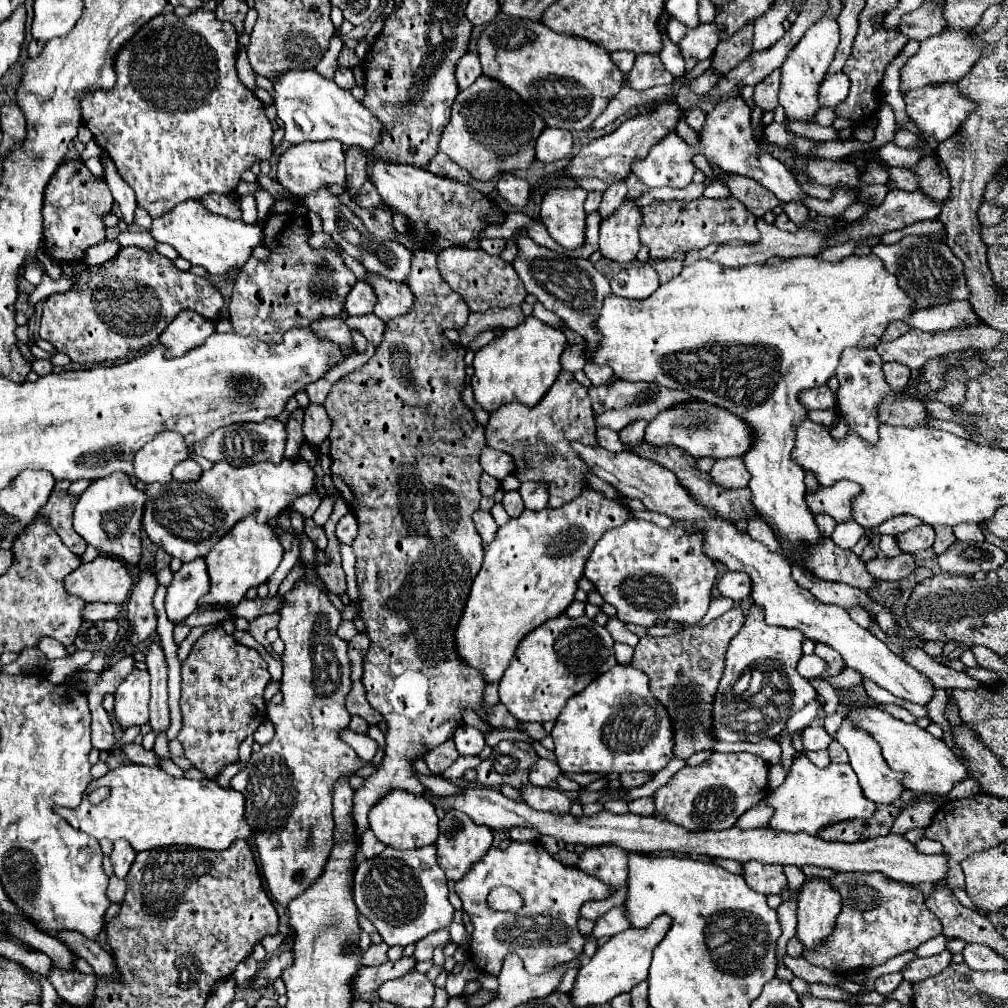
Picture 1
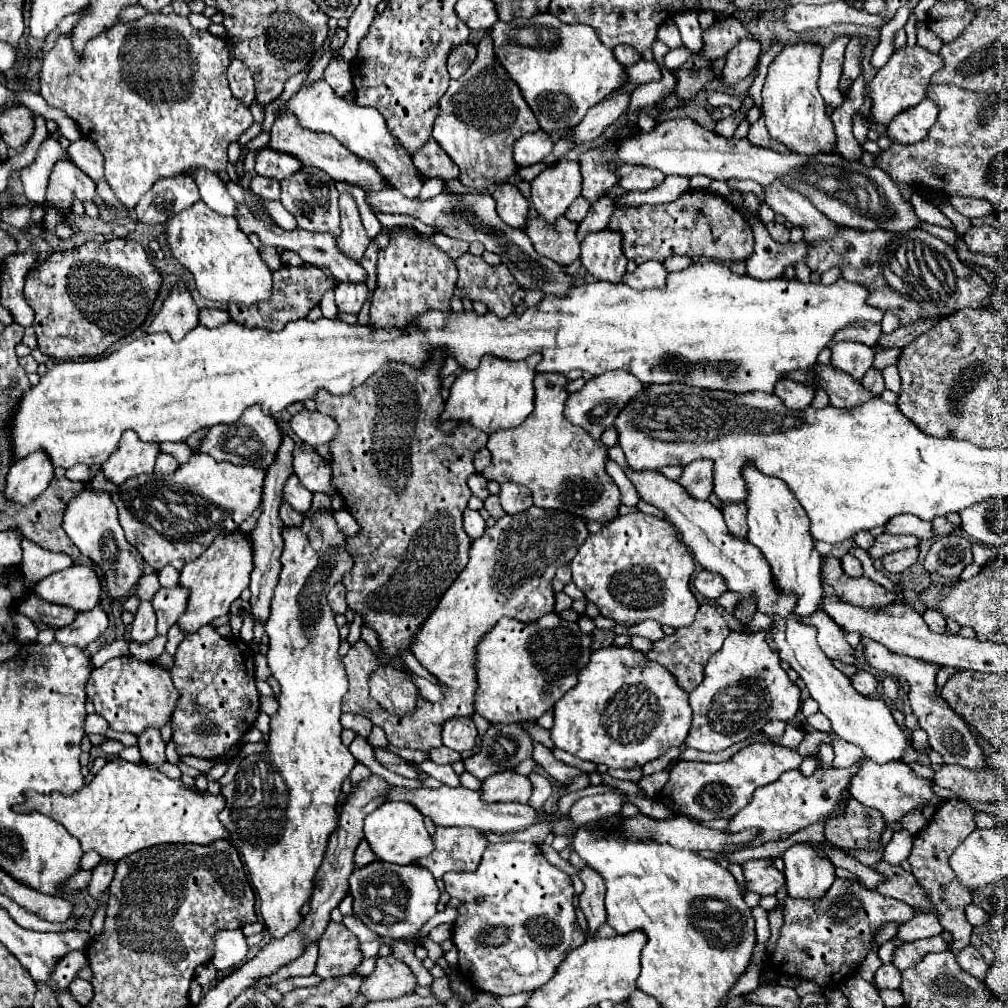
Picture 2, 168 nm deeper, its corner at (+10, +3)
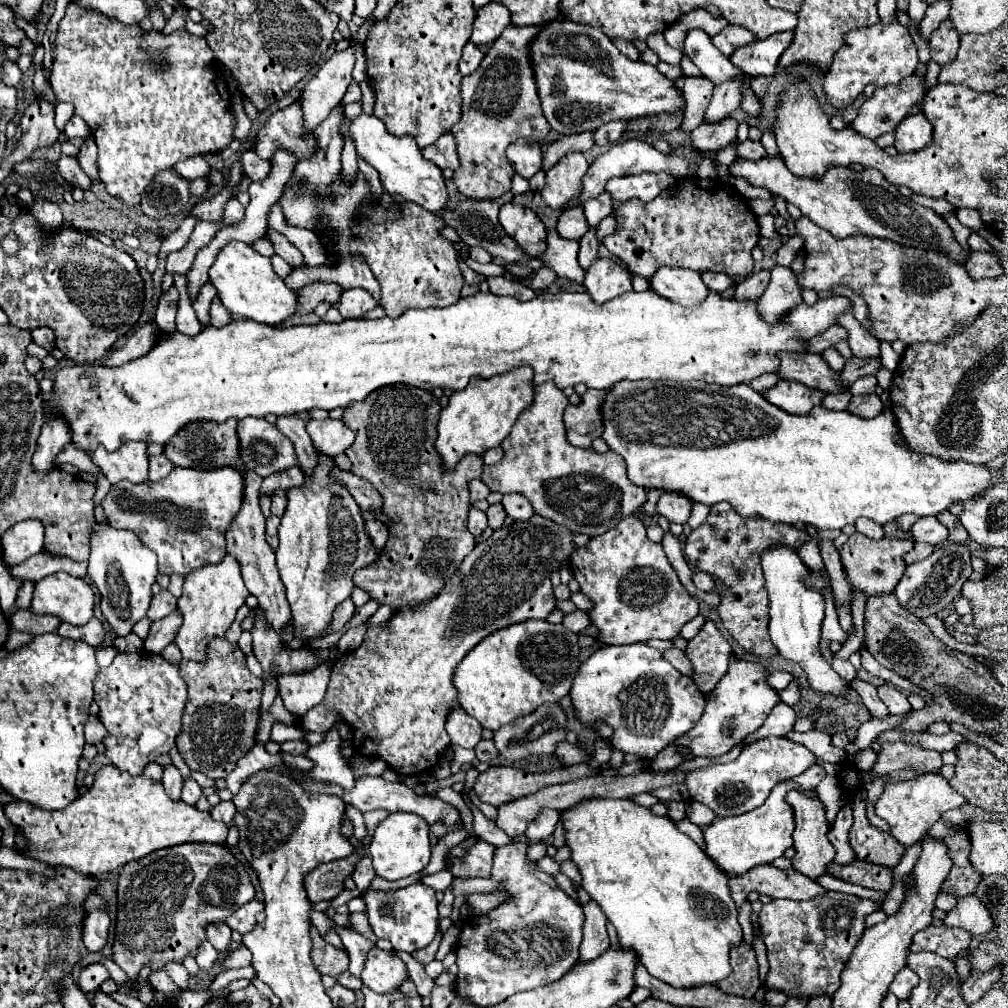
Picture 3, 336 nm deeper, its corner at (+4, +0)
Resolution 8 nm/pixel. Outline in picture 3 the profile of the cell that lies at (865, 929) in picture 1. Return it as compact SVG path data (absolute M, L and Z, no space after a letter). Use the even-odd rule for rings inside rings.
M826 891L808 901L772 899L758 915L770 963L768 989L782 989L786 995L832 997L842 985L840 975L864 935L866 917L878 909L882 909L878 901L836 891Z

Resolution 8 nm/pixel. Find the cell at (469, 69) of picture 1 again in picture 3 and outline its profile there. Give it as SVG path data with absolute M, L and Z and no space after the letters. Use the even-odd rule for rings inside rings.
M468 41L466 47L464 47L464 51L462 51L462 59L460 59L460 63L458 63L458 71L460 71L462 75L474 73L474 71L478 69L482 57L484 57L484 53L478 49L478 45L474 45L472 41Z

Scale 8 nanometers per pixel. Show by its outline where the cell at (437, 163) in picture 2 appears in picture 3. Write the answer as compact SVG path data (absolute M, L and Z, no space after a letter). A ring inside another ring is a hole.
M444 133L436 143L428 145L422 149L424 159L432 161L434 165L438 165L440 169L452 169L456 171L458 165L458 155L456 155L456 145L450 133Z

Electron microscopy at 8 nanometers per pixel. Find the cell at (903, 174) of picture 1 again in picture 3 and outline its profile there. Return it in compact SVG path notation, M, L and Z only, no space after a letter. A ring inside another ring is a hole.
M746 139L744 143L738 145L738 157L744 157L744 159L762 159L764 155L766 155L766 149L764 149L762 141Z

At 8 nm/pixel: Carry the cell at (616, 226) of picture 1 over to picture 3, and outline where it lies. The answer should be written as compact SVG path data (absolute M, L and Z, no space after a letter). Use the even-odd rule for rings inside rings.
M598 257L586 269L584 285L592 299L596 299L596 303L604 303L620 293L628 293L632 289L632 279L630 273L620 263Z

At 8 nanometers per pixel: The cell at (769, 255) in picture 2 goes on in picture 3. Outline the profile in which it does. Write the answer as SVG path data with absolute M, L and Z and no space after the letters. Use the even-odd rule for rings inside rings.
M760 269L760 271L744 277L738 283L734 297L738 297L738 299L758 299L764 293L764 289L768 287L768 283L770 283L770 271Z

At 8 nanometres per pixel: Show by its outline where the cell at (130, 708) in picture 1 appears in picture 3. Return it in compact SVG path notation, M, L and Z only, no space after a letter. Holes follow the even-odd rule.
M150 651L118 653L112 665L96 675L94 701L100 707L98 717L108 729L108 737L104 739L106 757L122 771L128 771L130 775L140 775L144 765L154 761L154 755L168 753L174 745L176 735L180 733L180 719L186 705L186 683L178 673L178 665L168 663L162 655L154 655Z

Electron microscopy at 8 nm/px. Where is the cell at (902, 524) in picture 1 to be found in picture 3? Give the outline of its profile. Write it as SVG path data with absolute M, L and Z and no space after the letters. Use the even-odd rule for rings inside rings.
M920 517L910 527L910 535L914 543L930 543L932 547L940 547L948 539L948 529L936 517Z

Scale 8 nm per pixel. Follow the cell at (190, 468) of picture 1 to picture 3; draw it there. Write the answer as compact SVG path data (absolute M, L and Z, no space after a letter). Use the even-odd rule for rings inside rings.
M166 455L150 457L150 481L160 481L174 469L174 463Z

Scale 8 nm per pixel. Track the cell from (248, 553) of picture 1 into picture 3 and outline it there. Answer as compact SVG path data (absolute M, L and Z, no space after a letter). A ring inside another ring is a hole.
M226 555L220 563L212 565L206 563L194 571L190 571L184 579L184 591L178 599L178 611L184 617L182 627L178 629L178 635L174 643L180 647L182 657L186 659L202 659L206 643L210 643L214 637L224 637L228 627L232 625L236 611L244 605L244 599L248 597L248 589L244 585L240 563L234 555Z

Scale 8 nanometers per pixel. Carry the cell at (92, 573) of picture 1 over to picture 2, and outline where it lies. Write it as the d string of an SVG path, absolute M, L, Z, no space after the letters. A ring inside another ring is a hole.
M74 564L40 580L36 584L36 596L76 612L86 612L98 604L100 580L90 566Z

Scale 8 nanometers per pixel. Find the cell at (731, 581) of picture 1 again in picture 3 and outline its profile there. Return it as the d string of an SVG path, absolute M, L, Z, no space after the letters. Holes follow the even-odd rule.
M698 571L694 577L692 577L694 585L700 589L700 591L714 591L714 577L704 573L704 571Z

